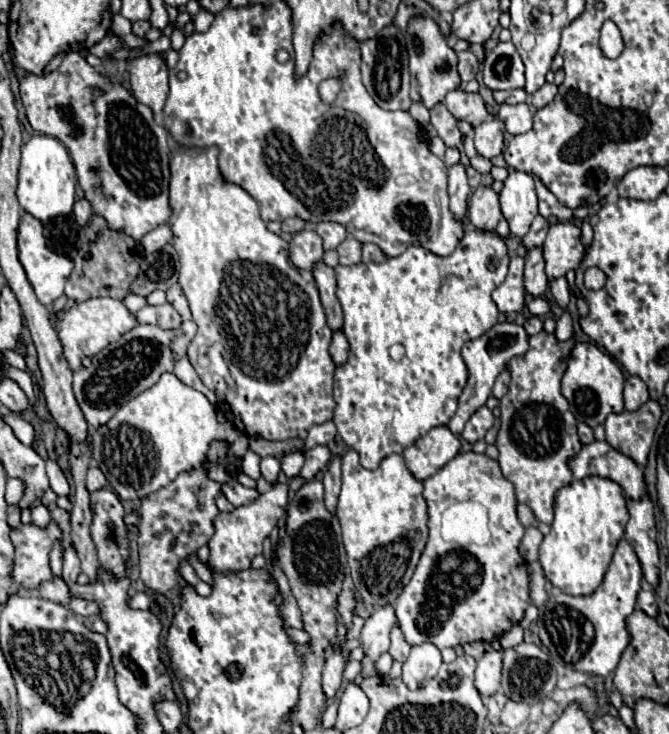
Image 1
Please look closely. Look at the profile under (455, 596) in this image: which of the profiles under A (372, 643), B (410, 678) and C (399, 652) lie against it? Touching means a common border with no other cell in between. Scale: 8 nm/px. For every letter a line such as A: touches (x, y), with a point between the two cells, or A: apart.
A: touches (395, 614)
B: touches (430, 643)
C: touches (404, 636)

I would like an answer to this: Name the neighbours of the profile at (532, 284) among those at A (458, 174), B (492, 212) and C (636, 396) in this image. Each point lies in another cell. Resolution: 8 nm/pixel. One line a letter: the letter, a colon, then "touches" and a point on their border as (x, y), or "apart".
A: apart
B: apart
C: apart

